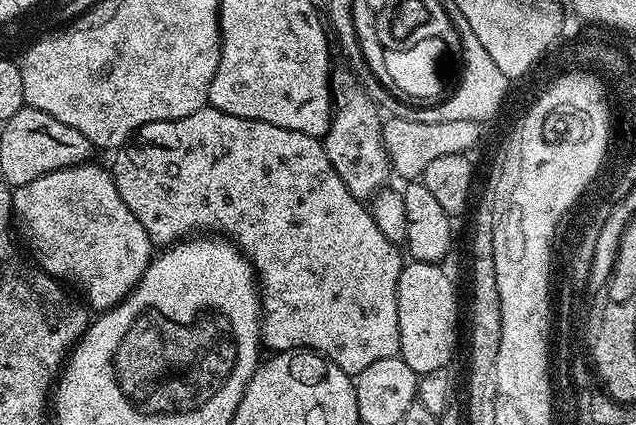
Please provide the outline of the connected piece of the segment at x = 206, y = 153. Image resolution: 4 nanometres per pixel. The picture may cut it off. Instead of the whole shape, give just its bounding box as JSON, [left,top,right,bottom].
[112,107,404,375]

